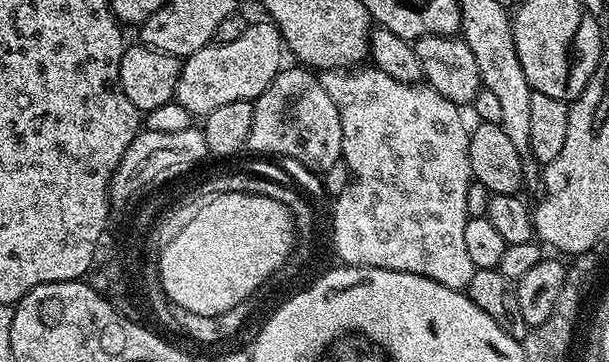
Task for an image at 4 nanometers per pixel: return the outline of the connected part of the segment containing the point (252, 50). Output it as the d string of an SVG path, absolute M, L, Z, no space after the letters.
M252 22L245 33L237 37L237 41L212 42L197 49L197 53L186 56L179 68L174 100L192 117L208 115L213 113L213 109L229 105L232 101L254 101L278 77L284 66L283 55L285 56L283 39L274 23Z

